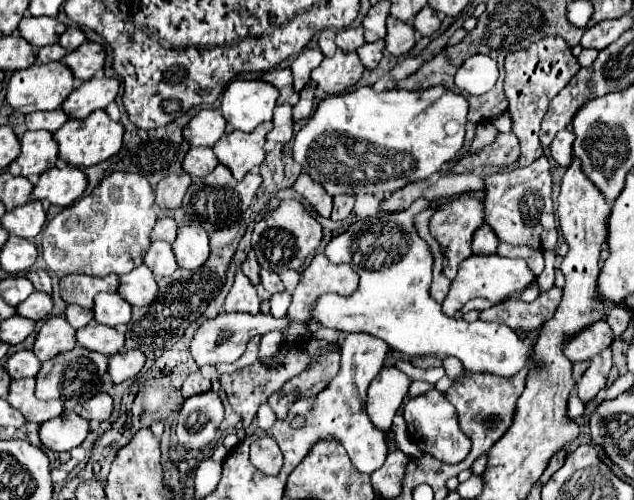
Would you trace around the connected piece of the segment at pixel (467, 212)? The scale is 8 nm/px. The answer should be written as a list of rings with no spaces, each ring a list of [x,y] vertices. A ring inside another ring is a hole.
[[[471,196],[455,198],[449,204],[439,206],[431,216],[429,230],[445,250],[443,276],[447,276],[449,280],[455,278],[457,266],[471,256],[471,240],[481,224],[483,224],[483,204],[481,200]],[[449,212],[457,214],[455,224],[445,222],[445,216]]]

